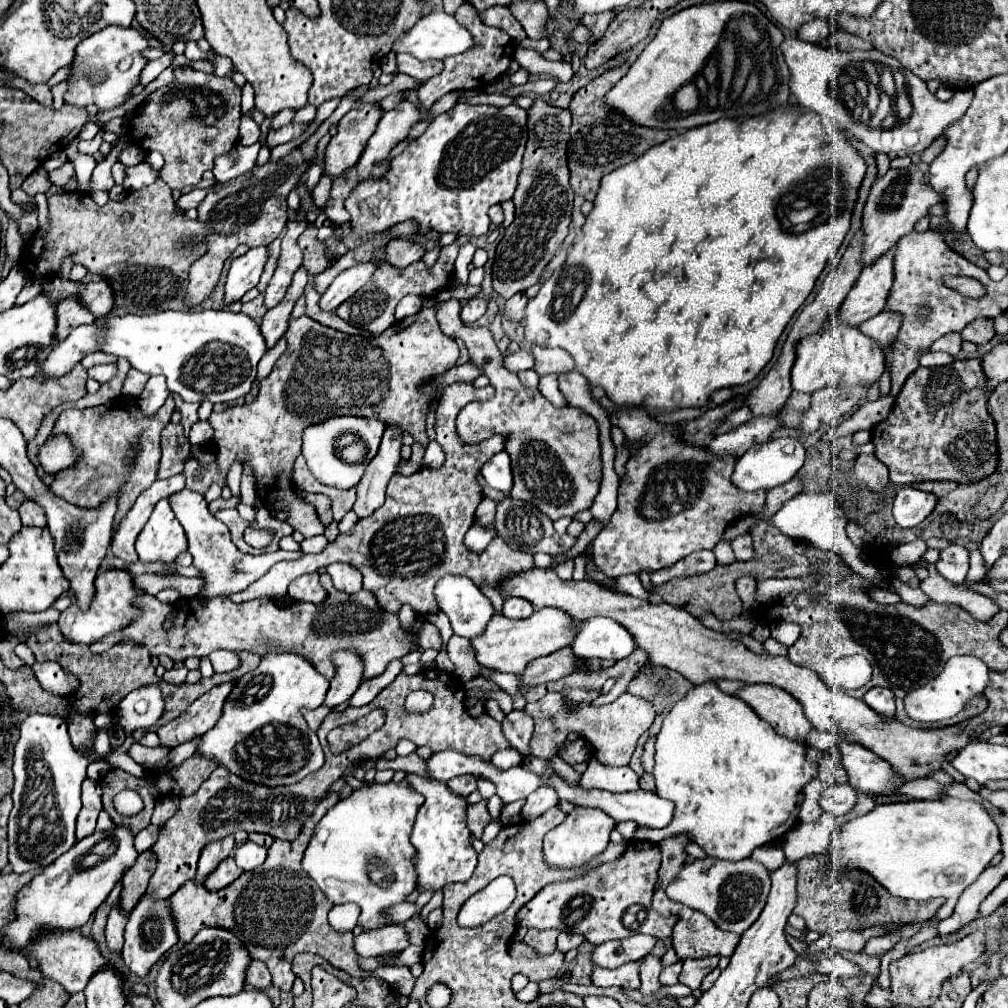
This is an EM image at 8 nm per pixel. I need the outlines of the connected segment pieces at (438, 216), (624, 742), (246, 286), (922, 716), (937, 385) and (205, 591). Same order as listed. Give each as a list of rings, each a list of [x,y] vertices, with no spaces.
[[[456,103],[450,111],[438,115],[424,135],[420,135],[404,153],[392,159],[390,171],[378,181],[364,181],[346,199],[346,209],[350,213],[350,223],[356,235],[366,235],[372,231],[386,231],[396,223],[406,219],[416,219],[420,225],[420,235],[428,227],[438,233],[450,231],[456,235],[480,237],[490,227],[488,209],[496,203],[512,199],[518,175],[522,169],[522,155],[528,141],[528,111],[518,105],[494,107],[494,105],[470,105]]]
[[[548,693],[542,699],[528,703],[524,707],[524,711],[534,719],[534,735],[530,739],[530,753],[534,753],[541,759],[552,757],[552,768],[569,784],[578,783],[582,775],[564,763],[562,759],[556,757],[556,747],[570,733],[584,735],[594,747],[594,759],[600,761],[602,765],[622,767],[622,765],[630,763],[630,757],[638,743],[638,737],[654,721],[652,703],[644,701],[642,697],[630,695],[630,693],[622,693],[616,701],[612,701],[608,705],[600,705],[600,707],[594,707],[592,703],[584,703],[584,707],[576,707],[576,711],[568,711],[568,707],[564,707],[564,697],[560,693]]]
[[[260,245],[260,247],[250,249],[242,257],[232,259],[230,271],[228,271],[228,277],[226,277],[226,287],[224,287],[226,305],[242,299],[242,295],[246,291],[250,291],[252,287],[258,285],[268,257],[270,257],[270,249]]]
[[[970,655],[952,657],[936,679],[928,681],[924,687],[910,691],[904,697],[904,709],[906,709],[908,717],[914,721],[922,721],[922,723],[944,721],[944,719],[958,715],[974,697],[984,695],[988,683],[990,683],[990,669],[986,667],[986,663],[982,659],[976,659]]]
[[[954,359],[954,363],[944,365],[944,367],[918,367],[906,381],[904,387],[900,389],[898,397],[896,397],[896,407],[900,407],[900,411],[890,411],[890,415],[880,421],[876,427],[872,427],[872,443],[876,447],[874,455],[886,463],[886,467],[890,469],[890,481],[894,485],[910,485],[910,483],[920,483],[920,481],[954,481],[954,483],[976,483],[982,481],[984,477],[990,477],[996,473],[996,423],[988,413],[988,391],[986,391],[986,379],[984,379],[984,369],[980,367],[980,359]]]
[[[182,489],[178,493],[174,493],[170,497],[170,505],[176,513],[176,519],[182,523],[186,535],[188,535],[188,551],[194,557],[194,567],[200,571],[200,577],[204,579],[204,587],[198,593],[200,599],[214,599],[214,597],[230,597],[232,593],[244,591],[250,583],[254,583],[256,579],[260,579],[274,563],[282,561],[282,559],[298,559],[304,553],[296,551],[296,553],[286,553],[286,551],[278,551],[278,553],[264,553],[260,557],[254,557],[250,553],[242,553],[232,539],[228,539],[228,527],[218,521],[216,517],[210,515],[208,511],[208,503],[204,501],[204,497],[200,493],[194,493],[190,489]]]

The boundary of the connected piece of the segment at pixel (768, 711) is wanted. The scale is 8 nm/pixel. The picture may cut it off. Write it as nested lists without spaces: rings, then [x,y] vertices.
[[[744,685],[736,695],[768,721],[778,735],[806,743],[812,723],[808,723],[800,703],[790,693],[774,685]]]

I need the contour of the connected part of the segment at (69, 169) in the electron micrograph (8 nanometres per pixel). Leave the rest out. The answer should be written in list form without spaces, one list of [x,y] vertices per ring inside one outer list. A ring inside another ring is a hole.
[[[66,161],[60,169],[56,169],[56,171],[50,173],[50,179],[52,179],[52,185],[54,185],[54,187],[62,187],[62,185],[66,185],[74,175],[76,175],[76,173],[74,173],[74,165],[72,165],[70,161]]]

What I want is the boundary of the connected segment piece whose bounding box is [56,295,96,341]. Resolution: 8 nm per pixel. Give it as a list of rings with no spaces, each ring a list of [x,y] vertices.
[[[70,295],[68,299],[64,299],[64,303],[58,305],[58,327],[56,327],[56,341],[64,339],[70,335],[72,329],[76,329],[78,325],[84,323],[92,323],[96,317],[92,313],[88,313],[88,307],[84,307],[84,303],[80,301],[78,295]]]

